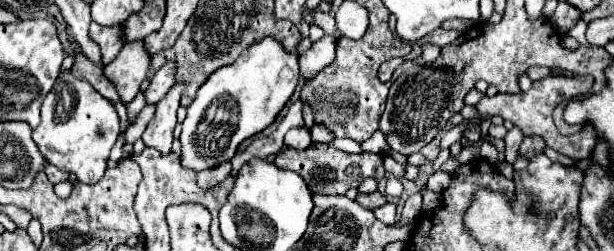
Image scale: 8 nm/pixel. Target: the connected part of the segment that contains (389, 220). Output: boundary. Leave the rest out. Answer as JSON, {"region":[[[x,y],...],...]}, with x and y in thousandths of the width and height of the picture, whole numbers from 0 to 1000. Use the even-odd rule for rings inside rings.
{"region":[[[627,813],[621,829],[611,837],[611,861],[624,884],[624,892],[643,892],[643,813]]]}

